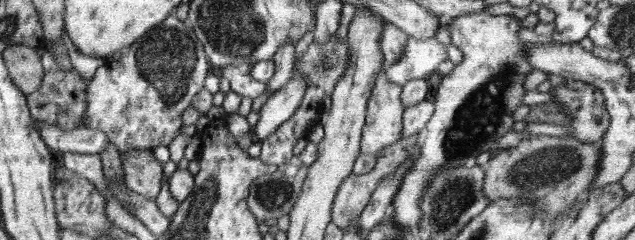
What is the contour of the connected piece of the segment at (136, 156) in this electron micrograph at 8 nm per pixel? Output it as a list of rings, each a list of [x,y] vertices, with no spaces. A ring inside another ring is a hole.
[[[131,148],[122,163],[126,187],[148,199],[155,200],[164,179],[163,164],[154,157],[154,149]]]

